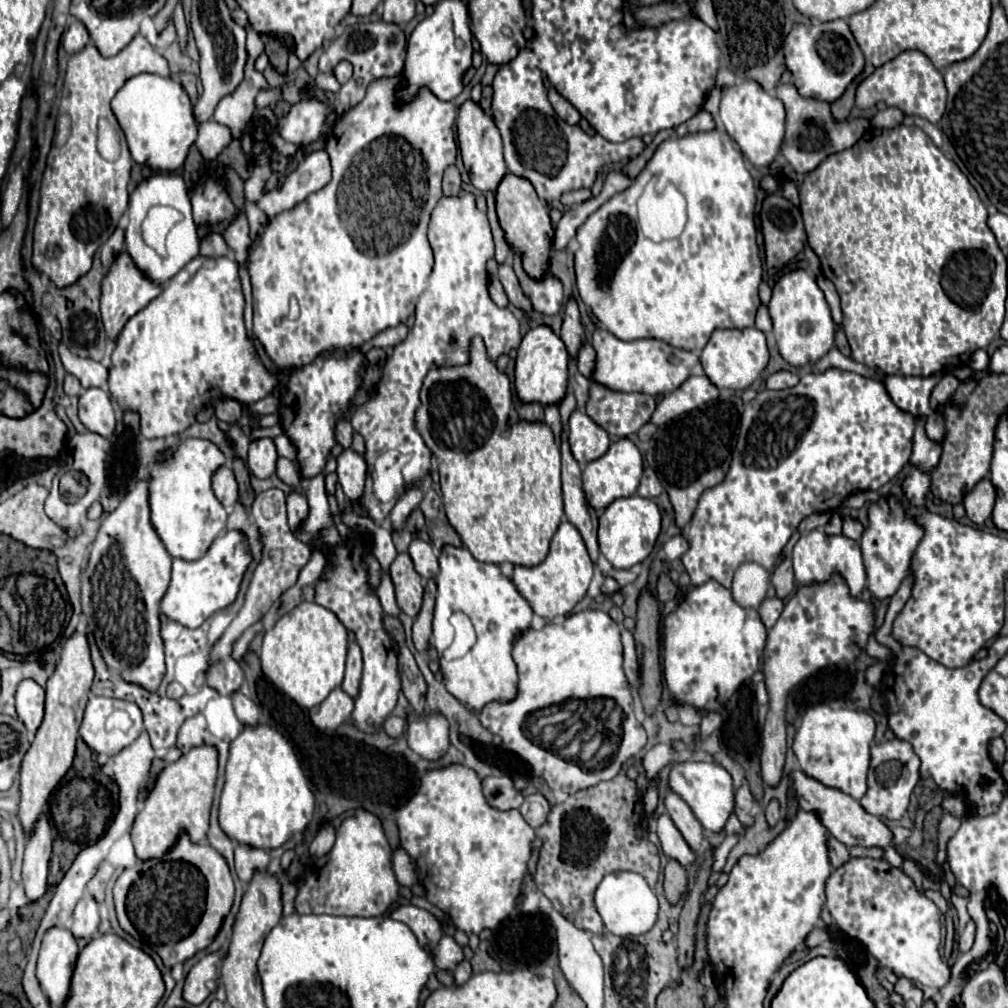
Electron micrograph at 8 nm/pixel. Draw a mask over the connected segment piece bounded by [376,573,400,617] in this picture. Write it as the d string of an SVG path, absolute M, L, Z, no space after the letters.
M382 573L382 579L380 579L380 585L376 589L376 595L380 599L380 605L384 609L386 615L398 615L400 609L396 605L396 597L394 597L394 585L392 585L392 579L388 573Z

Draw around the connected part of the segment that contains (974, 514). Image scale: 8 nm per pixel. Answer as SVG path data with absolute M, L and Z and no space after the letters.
M982 479L966 497L964 497L964 507L966 507L966 515L970 521L974 521L976 525L984 525L984 521L992 515L996 503L996 491L994 485L990 483L990 479Z

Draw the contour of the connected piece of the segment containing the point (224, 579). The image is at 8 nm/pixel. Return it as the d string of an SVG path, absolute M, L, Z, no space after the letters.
M224 531L220 537L214 539L206 555L196 561L174 559L172 581L160 603L162 613L188 629L200 627L212 613L226 609L236 601L242 577L252 559L254 557L250 553L250 543L242 531Z

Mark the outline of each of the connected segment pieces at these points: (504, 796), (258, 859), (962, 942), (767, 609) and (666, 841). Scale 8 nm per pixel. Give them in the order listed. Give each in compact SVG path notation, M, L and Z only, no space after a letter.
M486 777L482 781L482 791L490 807L496 807L498 811L510 811L518 809L524 801L520 791L516 791L510 777Z
M238 845L236 849L236 875L240 881L250 883L254 873L268 871L270 865L270 853L264 849L254 849L246 845Z
M970 921L968 925L966 925L966 929L960 933L960 937L958 937L958 949L964 953L964 951L968 951L970 947L972 947L972 943L974 943L974 935L976 935L976 923L974 921Z
M778 597L764 599L762 605L760 605L760 609L758 609L758 613L760 613L762 623L766 625L766 629L770 629L776 623L776 619L780 619L782 611L784 611L784 601L780 601Z
M662 815L658 819L658 837L664 855L678 861L684 869L688 869L696 861L696 853L692 851L692 847L688 847L686 839L682 837L682 833L676 829L676 825L668 815Z

